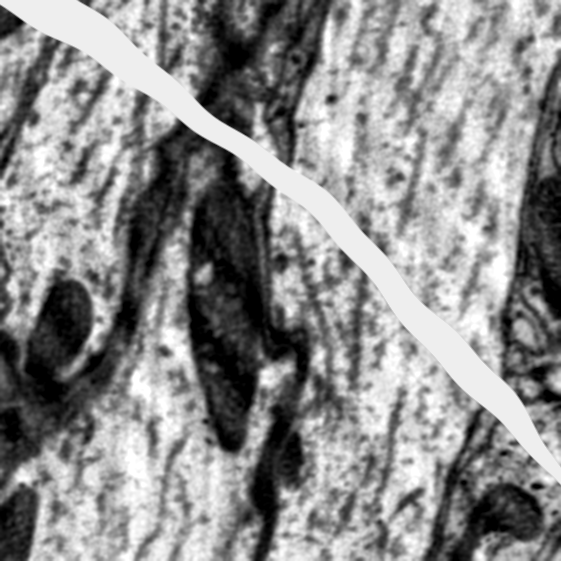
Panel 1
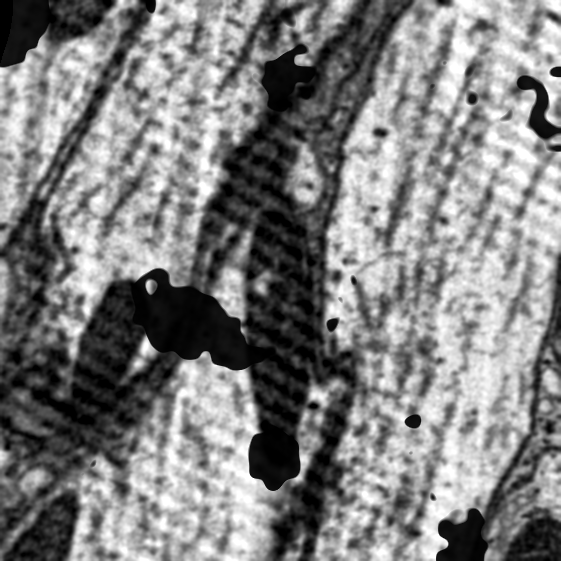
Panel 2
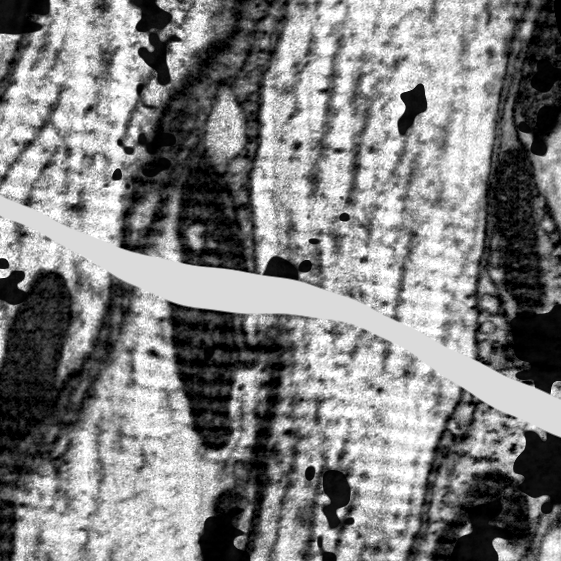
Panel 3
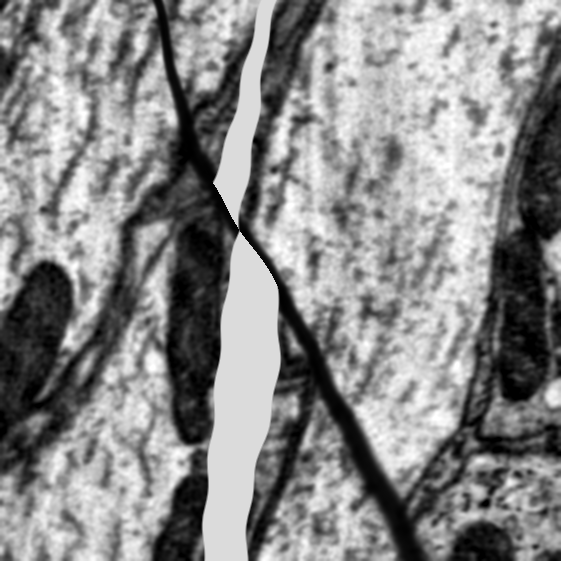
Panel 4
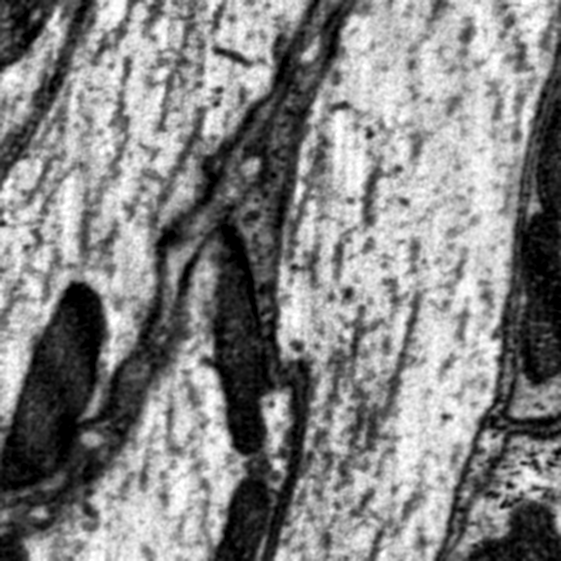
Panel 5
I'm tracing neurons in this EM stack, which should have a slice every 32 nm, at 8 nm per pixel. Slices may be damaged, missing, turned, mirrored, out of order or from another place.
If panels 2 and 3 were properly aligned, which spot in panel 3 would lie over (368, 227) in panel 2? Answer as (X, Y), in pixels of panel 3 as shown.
(293, 163)

